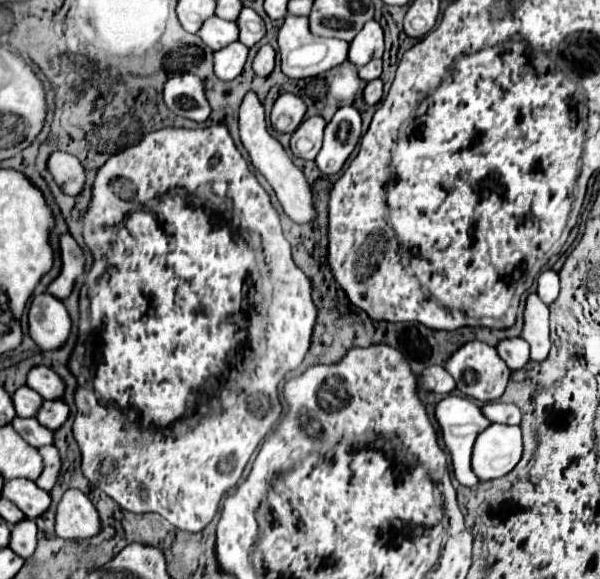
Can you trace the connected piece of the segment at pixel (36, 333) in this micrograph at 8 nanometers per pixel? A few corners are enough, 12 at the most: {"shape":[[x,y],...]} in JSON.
{"shape":[[49,292],[29,308],[29,334],[43,350],[71,334],[65,304]]}

